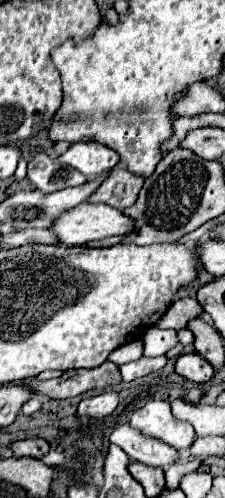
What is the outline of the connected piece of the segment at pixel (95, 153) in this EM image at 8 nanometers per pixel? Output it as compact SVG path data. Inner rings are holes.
M82 142L70 146L58 160L80 170L86 176L100 176L110 172L118 164L118 154L102 144Z

